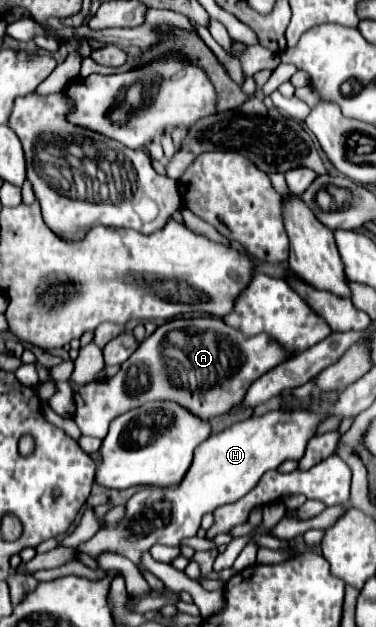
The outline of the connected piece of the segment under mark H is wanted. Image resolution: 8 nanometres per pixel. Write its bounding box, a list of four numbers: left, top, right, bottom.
[77,410,323,597]

